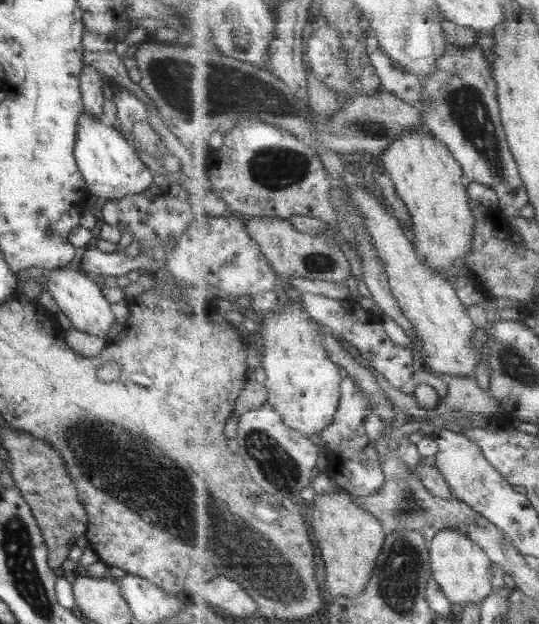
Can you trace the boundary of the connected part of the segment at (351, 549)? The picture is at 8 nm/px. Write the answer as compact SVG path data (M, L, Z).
M339 485L332 495L317 496L311 514L310 525L325 565L325 587L338 598L358 597L364 593L388 536L383 522L368 510L360 508L353 501L354 496Z

